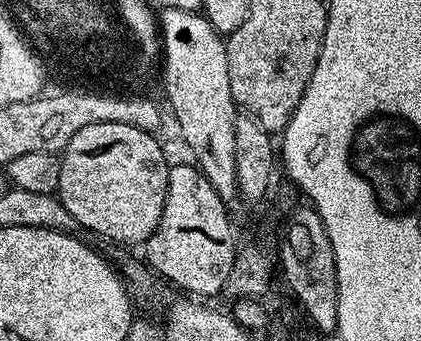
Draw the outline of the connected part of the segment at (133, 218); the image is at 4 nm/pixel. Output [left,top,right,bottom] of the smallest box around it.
[59,122,169,245]

